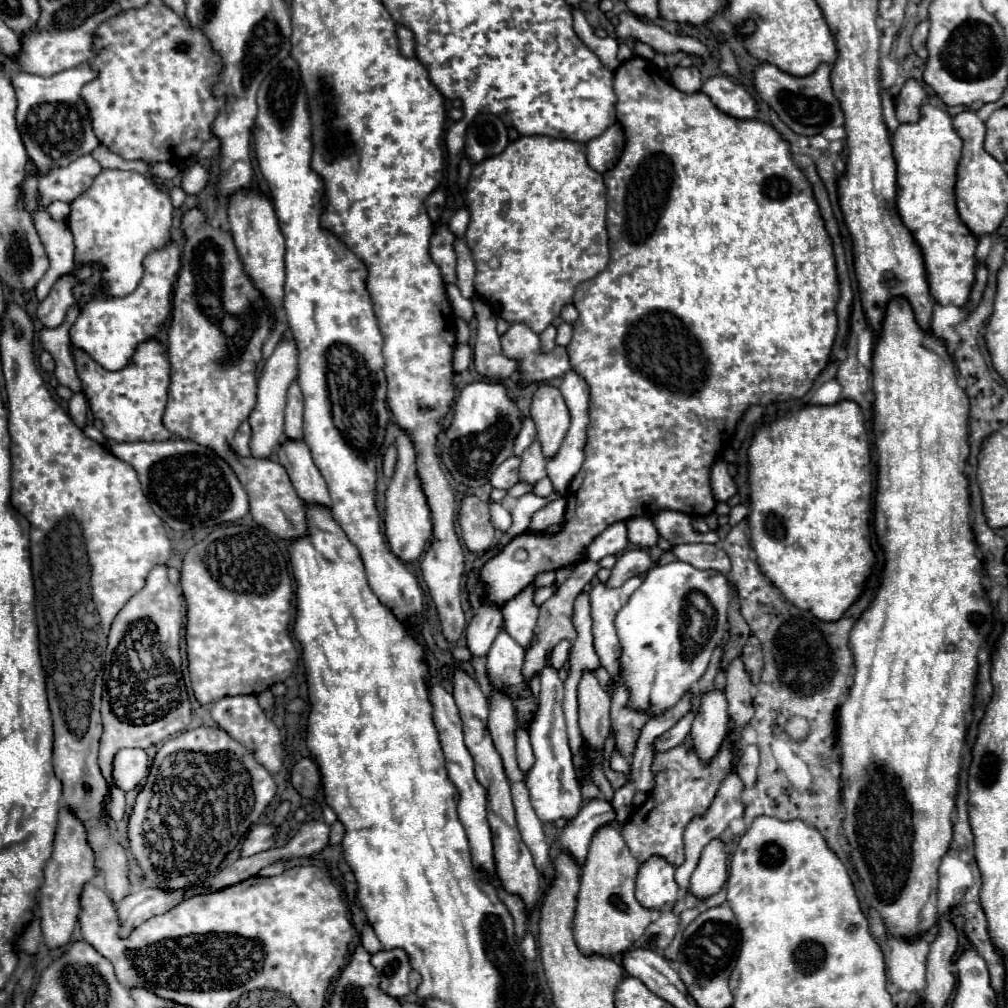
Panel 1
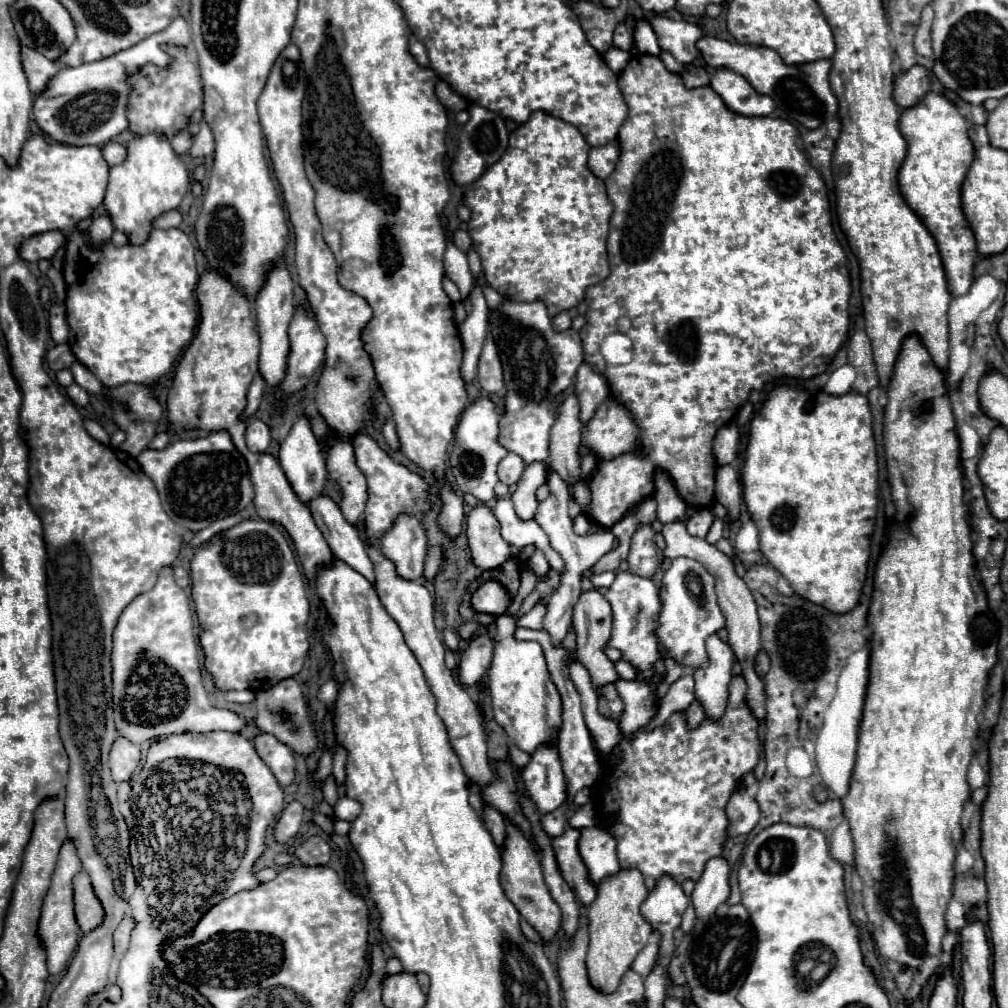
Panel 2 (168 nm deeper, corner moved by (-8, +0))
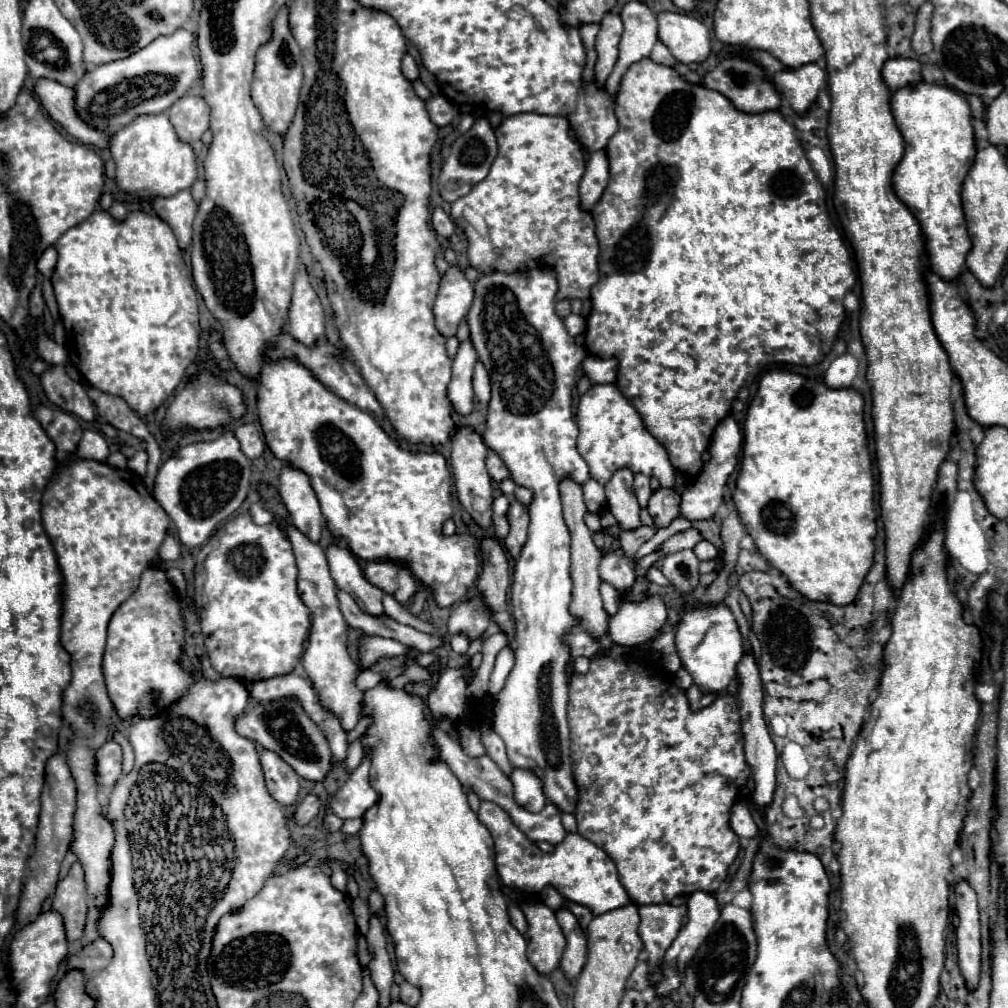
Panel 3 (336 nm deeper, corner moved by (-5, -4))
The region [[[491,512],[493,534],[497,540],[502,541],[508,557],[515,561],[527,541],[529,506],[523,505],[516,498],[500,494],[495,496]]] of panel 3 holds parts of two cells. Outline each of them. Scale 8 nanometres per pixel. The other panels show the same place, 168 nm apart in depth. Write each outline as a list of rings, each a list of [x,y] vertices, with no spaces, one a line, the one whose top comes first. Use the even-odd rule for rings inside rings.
[[[500,494],[500,496],[496,495],[492,502],[492,531],[495,534],[495,538],[499,541],[502,541],[508,536],[509,524],[507,514],[511,500],[506,495]]]
[[[512,498],[507,514],[509,532],[508,536],[502,540],[508,557],[515,561],[520,551],[527,541],[527,531],[529,526],[530,514],[529,506],[523,505],[521,501]]]

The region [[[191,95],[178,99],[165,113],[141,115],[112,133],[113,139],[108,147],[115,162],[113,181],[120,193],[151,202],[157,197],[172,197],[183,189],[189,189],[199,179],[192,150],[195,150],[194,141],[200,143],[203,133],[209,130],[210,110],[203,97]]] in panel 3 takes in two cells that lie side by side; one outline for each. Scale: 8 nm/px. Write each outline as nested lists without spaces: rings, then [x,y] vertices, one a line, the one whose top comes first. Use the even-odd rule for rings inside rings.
[[[192,94],[185,95],[172,104],[167,111],[170,123],[176,130],[178,140],[194,146],[200,143],[201,136],[206,130],[209,130],[210,110],[199,94],[196,97],[190,97]]]
[[[157,113],[141,115],[130,124],[112,133],[109,148],[115,162],[116,189],[132,199],[151,202],[157,197],[172,197],[183,189],[189,189],[195,180],[195,147],[178,140],[169,115]]]

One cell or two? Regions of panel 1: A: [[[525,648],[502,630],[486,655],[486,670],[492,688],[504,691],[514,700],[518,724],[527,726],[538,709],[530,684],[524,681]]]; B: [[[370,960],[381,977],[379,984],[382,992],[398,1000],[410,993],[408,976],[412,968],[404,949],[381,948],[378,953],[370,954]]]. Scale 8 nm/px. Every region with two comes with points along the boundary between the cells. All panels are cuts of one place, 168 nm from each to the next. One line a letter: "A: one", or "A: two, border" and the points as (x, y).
A: one
B: one

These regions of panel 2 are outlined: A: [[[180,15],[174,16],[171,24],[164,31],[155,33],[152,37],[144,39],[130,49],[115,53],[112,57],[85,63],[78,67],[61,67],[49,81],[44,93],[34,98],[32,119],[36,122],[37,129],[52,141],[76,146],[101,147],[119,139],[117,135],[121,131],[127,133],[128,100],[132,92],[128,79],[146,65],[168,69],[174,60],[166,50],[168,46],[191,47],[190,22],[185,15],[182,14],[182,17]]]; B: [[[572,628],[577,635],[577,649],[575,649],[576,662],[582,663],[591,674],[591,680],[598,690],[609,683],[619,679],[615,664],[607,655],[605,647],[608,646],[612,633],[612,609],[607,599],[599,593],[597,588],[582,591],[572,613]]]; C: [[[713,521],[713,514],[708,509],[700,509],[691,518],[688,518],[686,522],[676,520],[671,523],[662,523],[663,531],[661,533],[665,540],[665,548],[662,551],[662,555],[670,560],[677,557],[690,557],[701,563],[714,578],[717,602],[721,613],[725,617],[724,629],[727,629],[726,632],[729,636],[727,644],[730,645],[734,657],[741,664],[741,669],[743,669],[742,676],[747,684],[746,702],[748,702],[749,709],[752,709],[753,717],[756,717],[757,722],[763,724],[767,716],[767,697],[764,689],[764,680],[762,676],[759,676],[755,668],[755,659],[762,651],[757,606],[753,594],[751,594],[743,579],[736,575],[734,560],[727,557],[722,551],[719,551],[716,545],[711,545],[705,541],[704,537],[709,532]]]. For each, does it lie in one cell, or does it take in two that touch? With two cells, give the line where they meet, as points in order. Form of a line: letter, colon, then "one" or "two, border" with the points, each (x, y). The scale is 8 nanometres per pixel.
A: one
B: one
C: two, border (686, 522), (685, 528), (689, 533), (703, 538)

